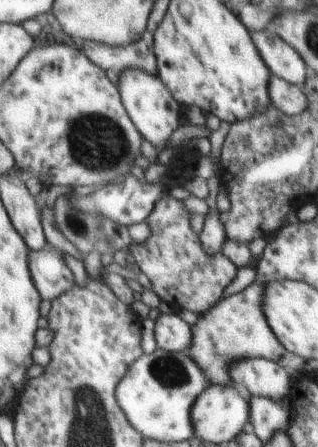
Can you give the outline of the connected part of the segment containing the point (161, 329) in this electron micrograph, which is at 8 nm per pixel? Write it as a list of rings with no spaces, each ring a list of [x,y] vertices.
[[[173,310],[171,314],[160,314],[156,319],[154,323],[154,338],[157,348],[162,348],[172,353],[186,352],[192,343],[192,328],[180,315],[174,314]]]

